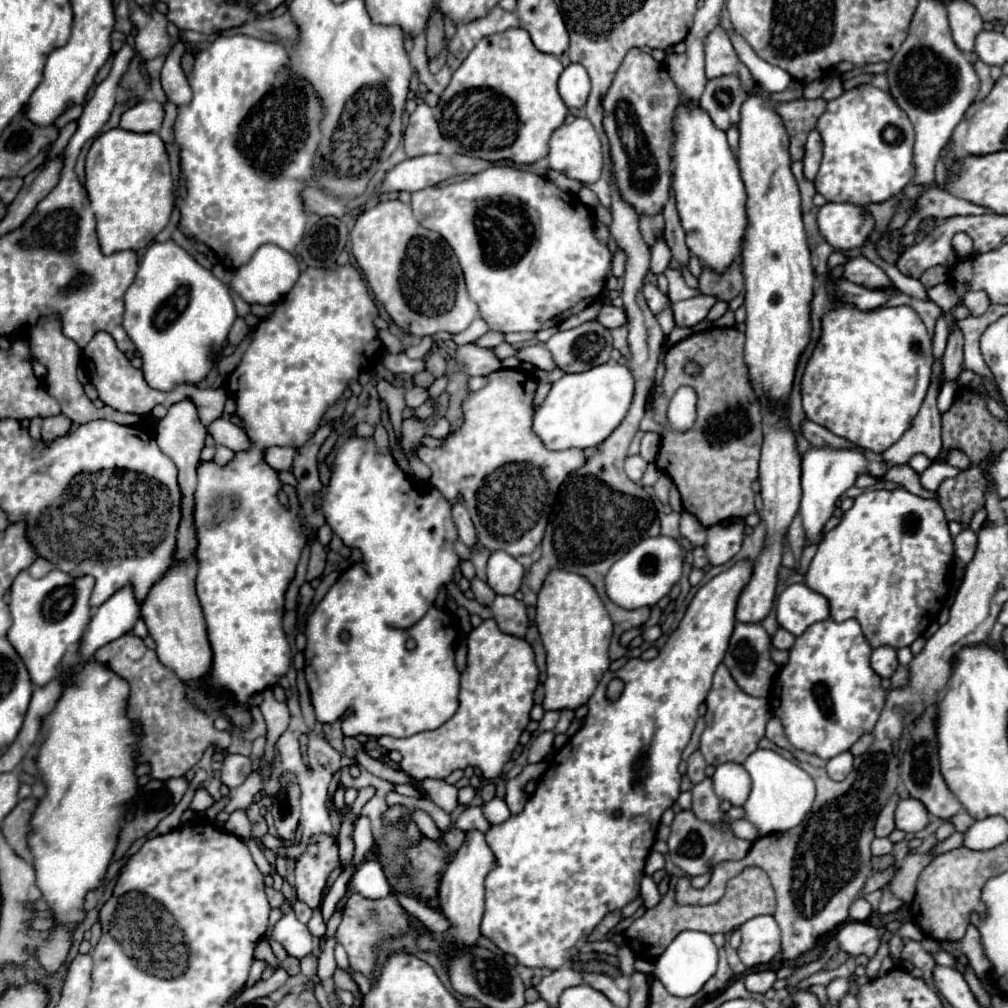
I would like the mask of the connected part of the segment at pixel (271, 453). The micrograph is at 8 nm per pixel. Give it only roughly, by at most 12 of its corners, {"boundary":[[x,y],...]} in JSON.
{"boundary":[[271,447],[265,461],[277,471],[291,473],[293,447]]}

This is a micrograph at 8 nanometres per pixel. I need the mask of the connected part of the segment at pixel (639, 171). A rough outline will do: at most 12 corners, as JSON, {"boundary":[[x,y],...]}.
{"boundary":[[631,49],[603,99],[619,191],[657,213],[679,89]]}

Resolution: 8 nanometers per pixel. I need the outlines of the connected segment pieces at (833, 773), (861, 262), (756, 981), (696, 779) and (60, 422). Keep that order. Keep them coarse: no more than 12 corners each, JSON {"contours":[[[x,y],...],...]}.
{"contours":[[[851,751],[827,761],[827,773],[843,781],[853,767]],[[867,257],[845,263],[845,279],[867,289],[893,289],[891,279]],[[753,971],[743,977],[751,993],[765,993],[773,987],[775,971]],[[699,751],[687,759],[687,777],[693,785],[705,779],[705,759]],[[63,413],[43,419],[43,441],[65,435],[71,419]]]}

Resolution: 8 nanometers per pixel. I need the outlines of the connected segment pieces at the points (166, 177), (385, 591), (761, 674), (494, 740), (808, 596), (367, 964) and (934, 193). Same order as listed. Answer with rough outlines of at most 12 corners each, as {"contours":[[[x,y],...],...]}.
{"contours":[[[117,127],[87,153],[105,255],[145,249],[169,223],[157,133]],[[373,439],[337,451],[321,505],[361,549],[391,627],[461,561],[447,499]],[[737,623],[723,659],[735,683],[767,697],[777,665],[761,623]],[[485,619],[467,637],[459,709],[379,737],[423,781],[503,773],[529,725],[533,649]],[[805,583],[777,599],[777,621],[793,635],[829,619],[829,601]],[[349,895],[339,943],[373,977],[375,943],[403,935],[409,915],[393,895]],[[941,187],[919,197],[919,211],[897,231],[913,233],[927,217],[985,215],[987,207],[957,199]]]}

